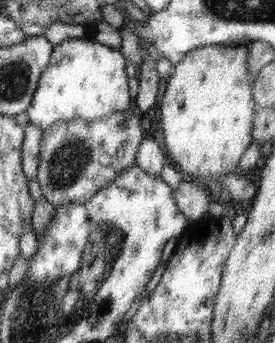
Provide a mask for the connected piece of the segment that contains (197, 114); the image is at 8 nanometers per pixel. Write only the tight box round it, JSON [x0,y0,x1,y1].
[161,44,257,179]

